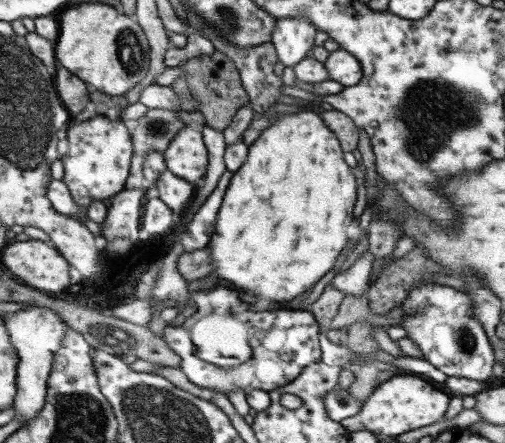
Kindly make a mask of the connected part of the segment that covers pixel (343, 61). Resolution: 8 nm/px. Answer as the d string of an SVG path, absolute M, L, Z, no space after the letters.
M337 49L329 53L325 62L325 70L328 79L340 83L342 86L350 87L357 84L362 76L357 59L345 50Z

